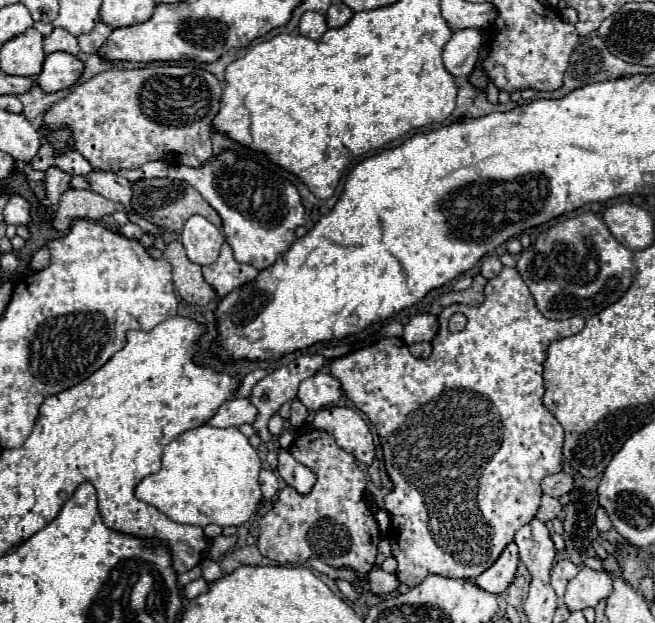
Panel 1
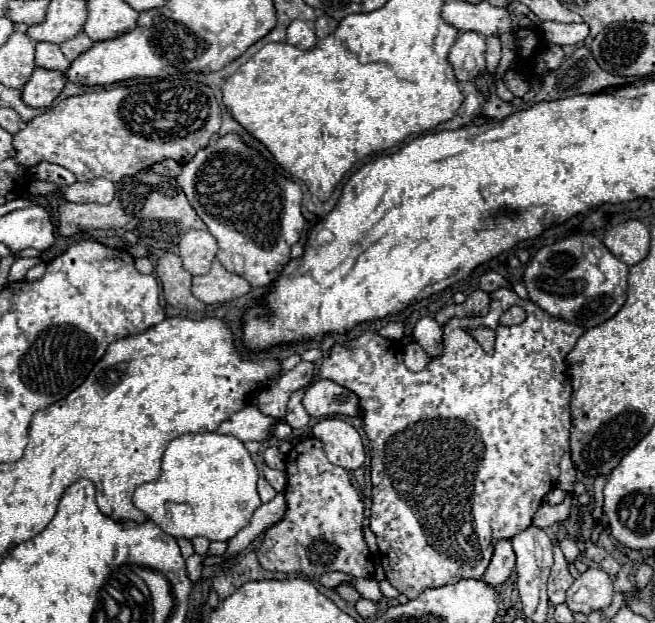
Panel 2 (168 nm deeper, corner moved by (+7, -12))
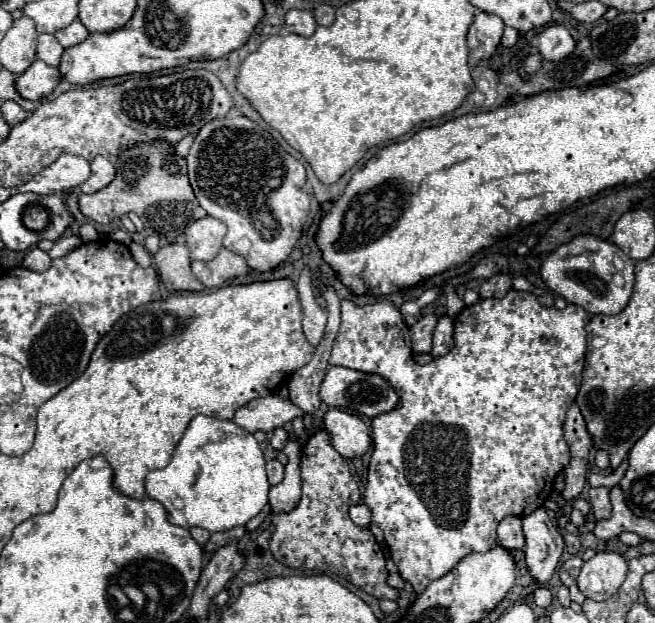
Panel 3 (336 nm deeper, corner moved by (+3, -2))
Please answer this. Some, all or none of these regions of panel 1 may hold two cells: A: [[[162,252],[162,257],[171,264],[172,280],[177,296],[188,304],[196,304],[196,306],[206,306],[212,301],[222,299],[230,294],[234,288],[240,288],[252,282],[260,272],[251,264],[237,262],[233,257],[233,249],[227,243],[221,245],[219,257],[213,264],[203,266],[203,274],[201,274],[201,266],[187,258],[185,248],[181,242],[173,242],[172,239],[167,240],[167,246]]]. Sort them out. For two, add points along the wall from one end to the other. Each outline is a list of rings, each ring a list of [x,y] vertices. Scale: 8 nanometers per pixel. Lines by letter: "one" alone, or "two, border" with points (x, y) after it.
A: two, border (203, 274), (202, 277), (210, 285), (218, 299)

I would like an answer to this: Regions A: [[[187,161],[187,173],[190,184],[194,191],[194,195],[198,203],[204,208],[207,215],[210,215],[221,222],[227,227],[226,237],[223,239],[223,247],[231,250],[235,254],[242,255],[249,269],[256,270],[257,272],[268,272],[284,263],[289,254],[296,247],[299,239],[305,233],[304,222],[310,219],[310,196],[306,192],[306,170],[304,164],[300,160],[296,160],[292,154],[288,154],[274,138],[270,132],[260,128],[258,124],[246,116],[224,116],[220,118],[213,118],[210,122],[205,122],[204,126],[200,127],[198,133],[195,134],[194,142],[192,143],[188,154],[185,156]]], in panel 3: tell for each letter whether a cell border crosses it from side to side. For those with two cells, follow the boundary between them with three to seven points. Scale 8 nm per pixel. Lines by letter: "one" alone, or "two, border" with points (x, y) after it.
A: one

